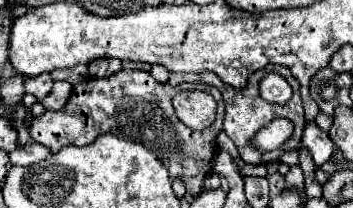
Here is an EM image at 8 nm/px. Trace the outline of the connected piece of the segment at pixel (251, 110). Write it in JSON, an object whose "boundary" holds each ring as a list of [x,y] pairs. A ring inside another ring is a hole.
{"boundary":[[[267,65],[265,69],[259,69],[257,73],[253,73],[253,75],[249,77],[245,89],[233,89],[231,85],[225,85],[215,73],[209,73],[209,77],[211,77],[211,85],[217,87],[217,89],[221,89],[221,93],[223,93],[223,101],[225,101],[225,121],[223,121],[223,131],[225,131],[225,133],[229,135],[229,139],[237,145],[241,159],[243,159],[245,163],[249,163],[249,165],[261,165],[261,163],[267,163],[267,161],[269,161],[269,163],[279,161],[281,155],[283,155],[285,151],[291,151],[291,149],[297,149],[297,147],[299,147],[299,139],[301,139],[301,133],[303,133],[303,129],[305,129],[303,103],[301,103],[301,95],[299,95],[301,85],[297,85],[297,79],[295,79],[295,93],[293,93],[291,101],[289,101],[287,105],[283,105],[283,107],[277,107],[277,105],[265,103],[265,101],[259,97],[259,79],[261,79],[267,71],[277,71],[277,73],[281,73],[281,75],[287,77],[287,79],[295,79],[295,77],[289,73],[289,69],[285,69],[283,65]],[[275,117],[287,117],[287,119],[293,121],[293,125],[295,125],[295,135],[289,139],[289,143],[285,143],[281,149],[277,149],[277,151],[269,151],[269,153],[263,153],[263,151],[257,151],[257,149],[249,147],[249,139],[251,139],[251,137],[253,137],[263,125],[267,125],[267,123],[269,123],[271,119],[275,119]]]}

